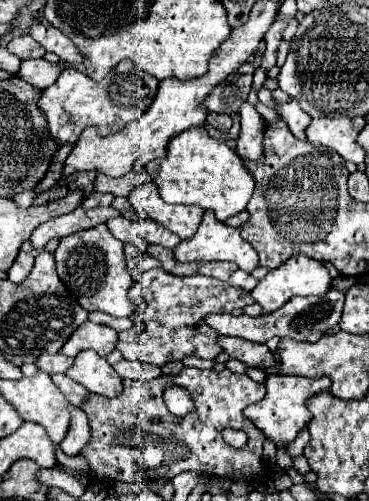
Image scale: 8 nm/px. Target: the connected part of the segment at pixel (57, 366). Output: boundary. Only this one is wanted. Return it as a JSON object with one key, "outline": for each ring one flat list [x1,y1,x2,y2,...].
{"outline":[[41,354,35,364,43,372,57,374,57,372,65,372,67,368,71,368,73,366,73,358,67,358,63,354]]}

